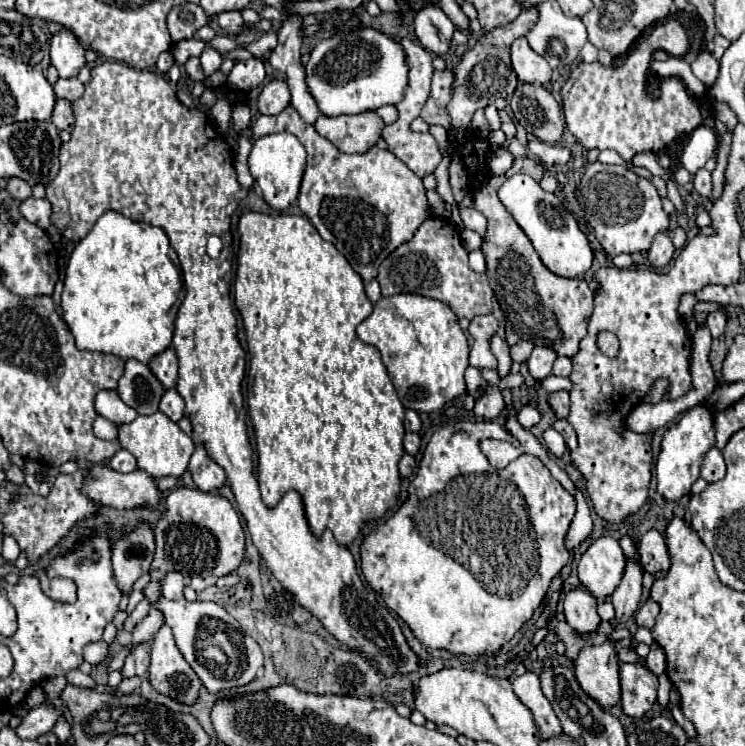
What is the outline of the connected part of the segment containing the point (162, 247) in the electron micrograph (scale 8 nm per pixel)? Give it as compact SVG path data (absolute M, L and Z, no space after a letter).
M106 210L70 254L62 292L64 322L74 334L76 346L80 350L114 354L122 360L136 358L142 364L148 364L150 356L156 356L170 346L174 320L184 300L184 292L186 288L180 260L176 250L170 246L168 234L158 226L132 220L114 210Z

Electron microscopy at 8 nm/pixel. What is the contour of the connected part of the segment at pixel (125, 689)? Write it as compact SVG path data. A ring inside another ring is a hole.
M134 676L134 678L124 678L122 684L118 686L118 692L116 692L116 694L132 694L132 692L140 686L140 682L142 682L142 678L138 678L138 676Z

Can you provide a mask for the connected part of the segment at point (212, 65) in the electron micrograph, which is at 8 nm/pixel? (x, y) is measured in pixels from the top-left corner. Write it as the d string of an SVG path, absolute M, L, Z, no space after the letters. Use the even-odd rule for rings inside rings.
M208 48L200 58L202 58L202 68L204 68L204 72L206 72L206 78L208 78L210 74L214 74L214 72L218 70L220 62L222 62L220 56L218 56L212 48Z

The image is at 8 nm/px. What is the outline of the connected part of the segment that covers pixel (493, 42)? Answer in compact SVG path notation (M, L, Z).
M536 6L524 8L524 12L510 24L504 24L500 28L494 28L492 32L486 32L474 48L470 48L462 62L454 68L456 82L454 82L454 94L452 102L448 104L448 112L452 118L452 134L468 134L472 114L478 108L486 108L486 104L492 104L496 96L508 96L510 88L518 86L516 72L510 66L510 46L518 36L524 36L538 20Z

